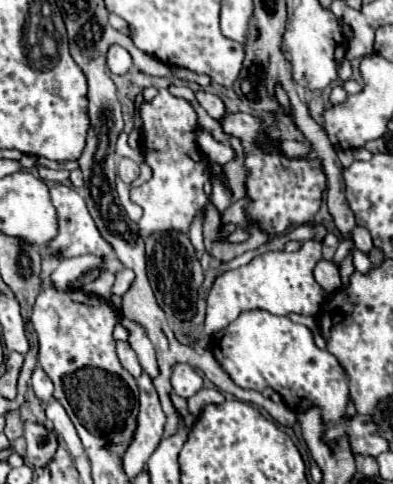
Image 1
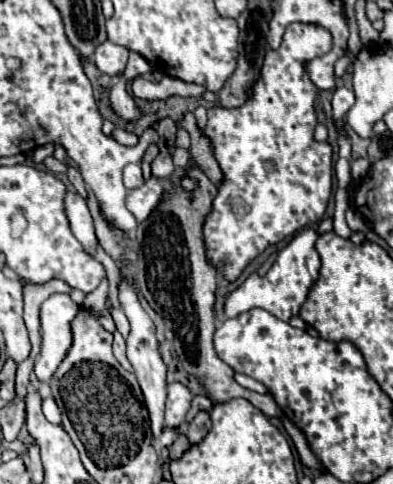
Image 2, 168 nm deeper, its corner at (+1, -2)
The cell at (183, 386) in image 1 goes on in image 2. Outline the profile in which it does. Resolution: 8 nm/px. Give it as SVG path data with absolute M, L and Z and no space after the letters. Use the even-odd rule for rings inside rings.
M175 381L167 385L167 409L165 409L165 425L177 429L185 421L185 413L189 409L193 395L187 385Z

